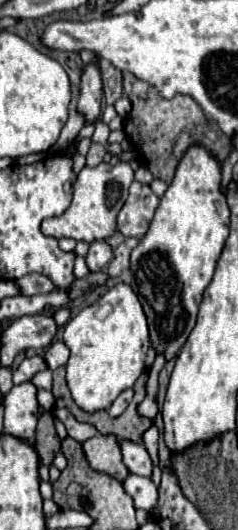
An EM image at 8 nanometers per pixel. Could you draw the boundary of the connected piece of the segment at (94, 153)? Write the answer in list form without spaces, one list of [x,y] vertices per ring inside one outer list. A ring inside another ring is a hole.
[[[91,143],[91,149],[87,153],[87,167],[95,167],[103,161],[105,157],[105,147],[101,143]]]

